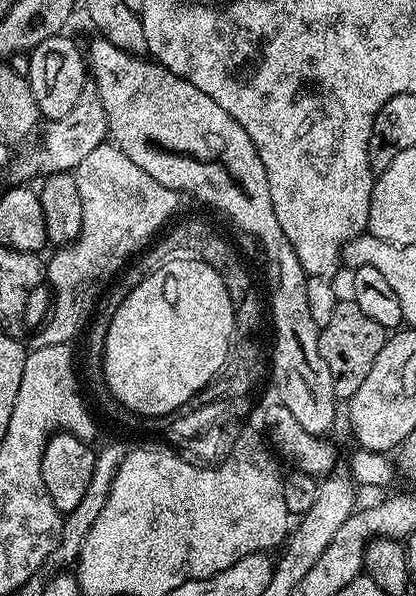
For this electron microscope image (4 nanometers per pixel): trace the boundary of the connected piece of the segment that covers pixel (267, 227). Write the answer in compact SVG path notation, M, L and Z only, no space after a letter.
M97 36L97 41L86 49L86 69L90 74L91 84L100 97L102 107L106 111L108 132L111 140L122 152L146 175L158 179L166 187L193 193L201 197L212 209L225 213L244 233L249 233L256 241L264 244L264 265L268 268L268 293L270 317L276 328L276 346L272 349L272 377L276 380L276 389L280 392L279 404L288 408L290 415L302 423L307 433L327 434L327 429L336 421L336 404L338 398L332 386L330 367L326 367L326 359L322 359L320 350L320 329L310 315L310 303L306 303L306 283L308 274L304 272L302 263L298 263L298 255L294 255L294 247L290 239L286 239L286 231L278 227L278 215L274 215L274 202L270 199L270 183L266 183L266 167L262 167L262 159L258 159L258 151L242 131L242 127L233 117L226 115L218 103L206 91L198 91L194 83L174 75L155 59L144 55L133 55L114 47L104 36Z

